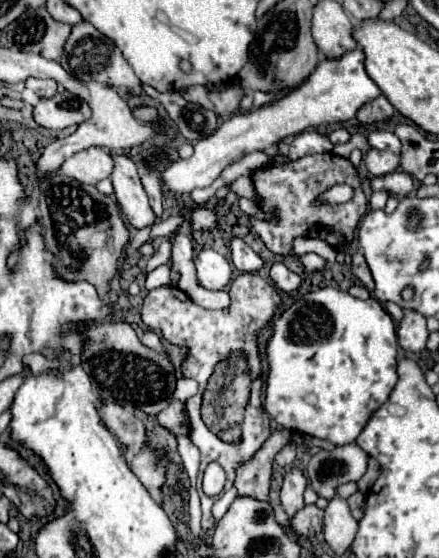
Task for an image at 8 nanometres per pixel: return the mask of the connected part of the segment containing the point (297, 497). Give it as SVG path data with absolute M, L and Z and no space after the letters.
M293 466L285 474L285 482L281 488L281 508L287 512L287 516L293 516L297 510L301 510L305 506L303 492L305 492L307 484L309 484L309 480L299 466Z

